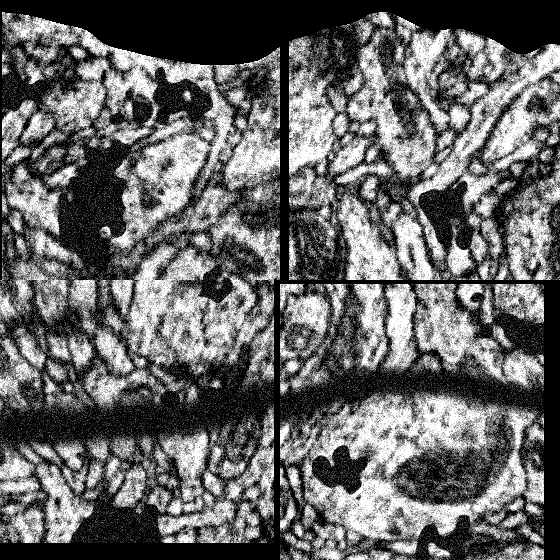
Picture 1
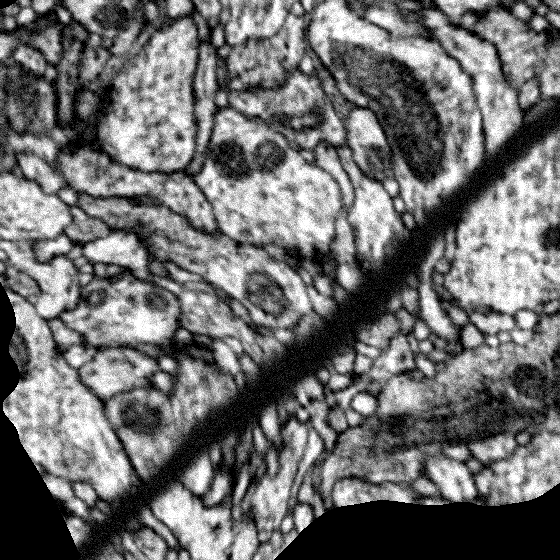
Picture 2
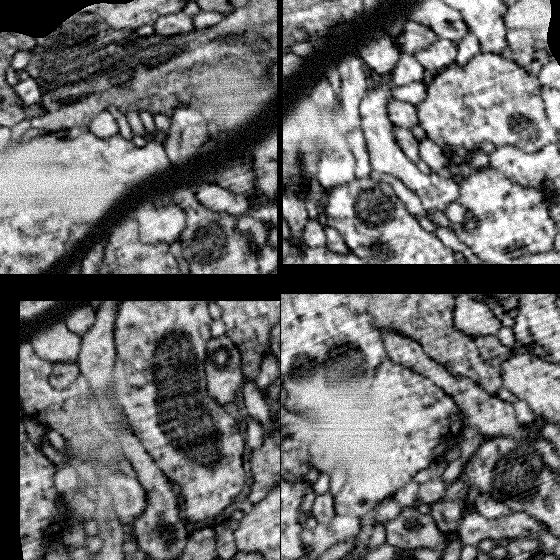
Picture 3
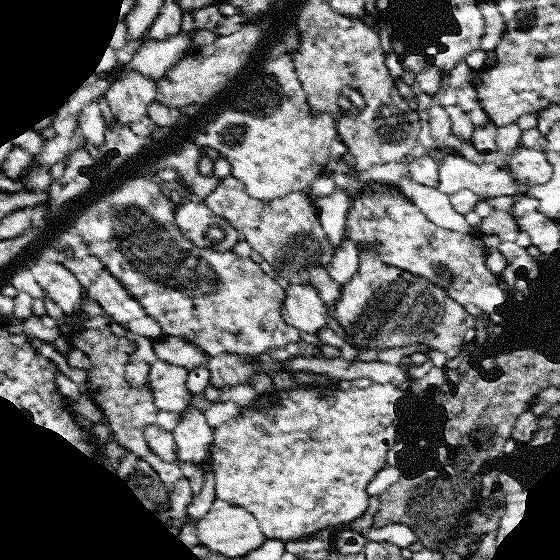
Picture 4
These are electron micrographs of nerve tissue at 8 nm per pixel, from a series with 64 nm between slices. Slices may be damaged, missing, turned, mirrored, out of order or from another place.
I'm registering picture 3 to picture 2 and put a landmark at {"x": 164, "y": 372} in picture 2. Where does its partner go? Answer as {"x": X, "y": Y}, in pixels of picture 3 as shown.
{"x": 490, "y": 155}

